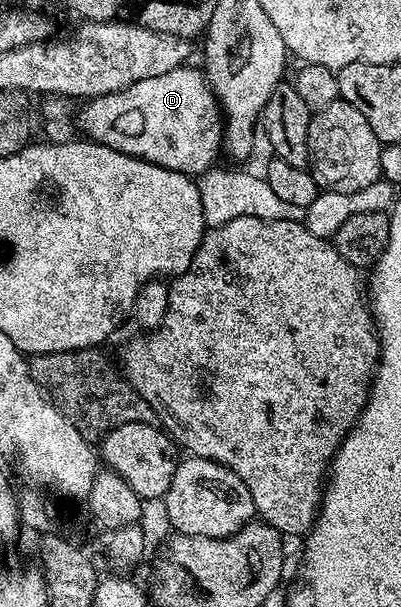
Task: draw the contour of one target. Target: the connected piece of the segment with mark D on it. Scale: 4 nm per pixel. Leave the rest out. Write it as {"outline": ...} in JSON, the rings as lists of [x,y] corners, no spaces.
{"outline":[[[184,66],[177,70],[169,70],[169,74],[157,74],[157,78],[141,78],[141,82],[133,82],[133,86],[129,86],[125,90],[117,90],[113,94],[105,94],[104,96],[93,96],[86,101],[87,104],[79,112],[79,124],[77,120],[77,128],[79,128],[84,137],[89,140],[96,140],[98,144],[109,146],[113,150],[117,150],[121,154],[129,154],[141,158],[150,164],[157,166],[165,166],[169,170],[177,170],[181,174],[198,178],[205,172],[210,172],[216,167],[215,159],[221,156],[221,149],[223,146],[223,138],[225,135],[225,116],[221,111],[221,105],[218,96],[215,95],[210,84],[207,82],[207,77],[202,71],[199,72],[192,66]]]}

